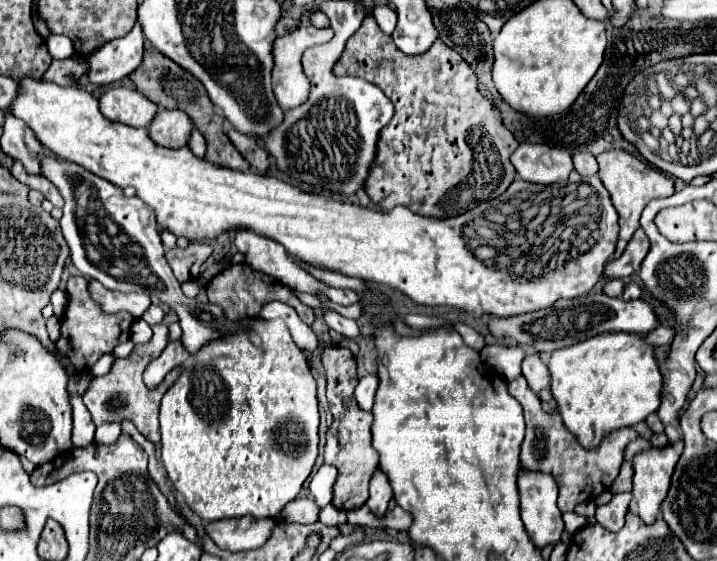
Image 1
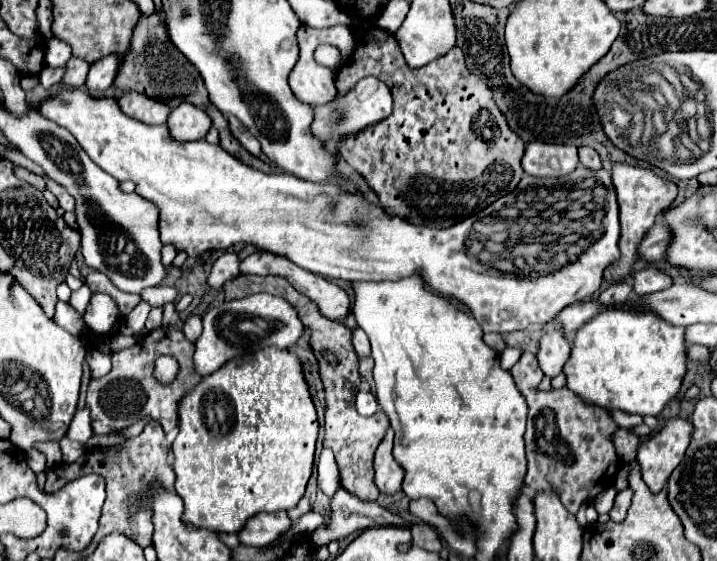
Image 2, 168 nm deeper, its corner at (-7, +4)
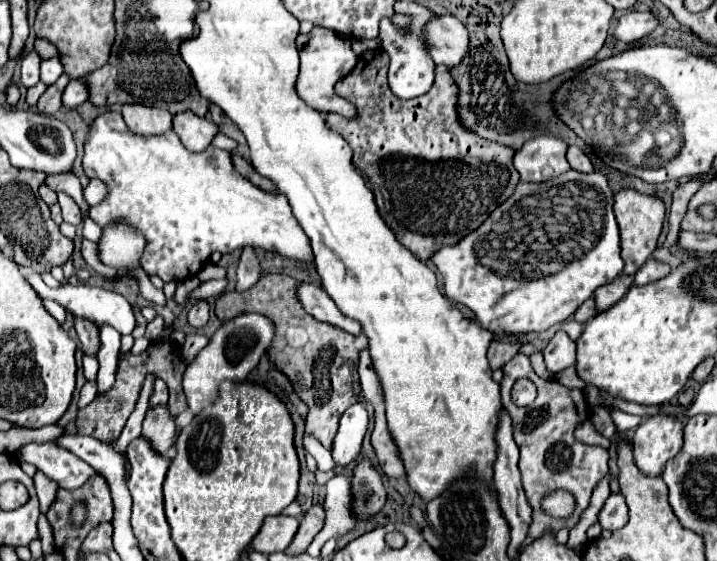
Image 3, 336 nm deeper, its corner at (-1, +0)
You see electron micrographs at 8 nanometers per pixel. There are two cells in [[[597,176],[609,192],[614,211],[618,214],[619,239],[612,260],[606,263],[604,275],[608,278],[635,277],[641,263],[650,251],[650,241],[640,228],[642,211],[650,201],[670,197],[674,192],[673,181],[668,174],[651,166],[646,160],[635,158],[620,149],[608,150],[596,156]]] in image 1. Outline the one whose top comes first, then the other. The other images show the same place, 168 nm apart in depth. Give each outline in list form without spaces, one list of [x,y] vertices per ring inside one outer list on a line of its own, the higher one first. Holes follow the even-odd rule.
[[[620,149],[608,150],[596,156],[598,163],[597,176],[609,192],[614,211],[618,214],[619,239],[612,260],[618,259],[625,251],[630,239],[637,229],[640,229],[642,211],[650,201],[670,197],[674,192],[673,181],[668,174],[651,166],[646,160],[635,158],[630,153]]]
[[[642,228],[637,229],[627,248],[618,259],[606,263],[604,275],[608,278],[635,277],[641,263],[650,251],[650,241]]]

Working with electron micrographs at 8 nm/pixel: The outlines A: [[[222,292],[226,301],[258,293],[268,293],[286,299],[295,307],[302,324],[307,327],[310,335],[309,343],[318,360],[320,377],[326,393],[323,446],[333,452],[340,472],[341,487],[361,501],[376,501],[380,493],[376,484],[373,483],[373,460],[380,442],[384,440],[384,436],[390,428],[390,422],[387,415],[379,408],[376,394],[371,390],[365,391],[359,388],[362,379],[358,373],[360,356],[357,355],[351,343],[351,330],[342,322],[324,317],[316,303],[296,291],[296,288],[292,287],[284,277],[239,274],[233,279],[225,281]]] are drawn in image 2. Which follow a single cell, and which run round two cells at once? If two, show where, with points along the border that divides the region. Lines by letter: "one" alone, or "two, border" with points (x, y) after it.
A: two, border (360, 389), (355, 395), (355, 408), (357, 411), (364, 416), (369, 416), (379, 409)

